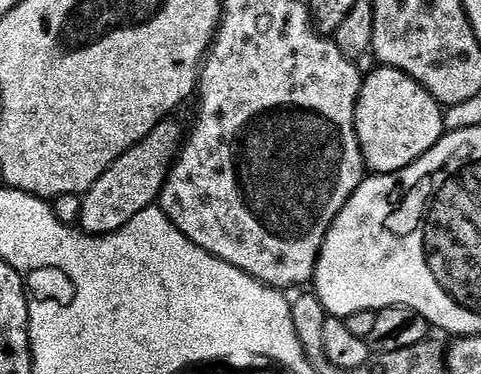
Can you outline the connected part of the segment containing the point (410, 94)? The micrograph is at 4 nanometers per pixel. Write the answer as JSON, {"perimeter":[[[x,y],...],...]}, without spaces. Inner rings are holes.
{"perimeter":[[[377,67],[370,77],[368,74],[362,80],[353,125],[357,129],[357,142],[365,157],[365,164],[377,175],[406,169],[412,161],[422,157],[431,147],[435,147],[435,143],[439,143],[439,139],[447,132],[445,114],[436,99],[418,81],[398,69],[388,67]]]}

